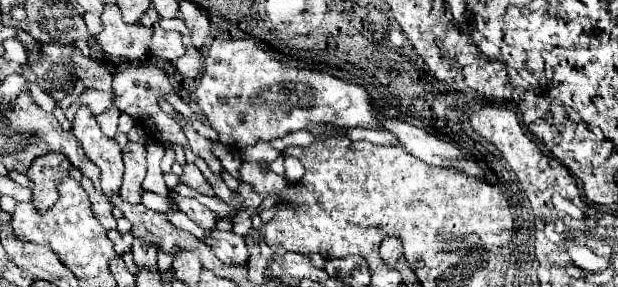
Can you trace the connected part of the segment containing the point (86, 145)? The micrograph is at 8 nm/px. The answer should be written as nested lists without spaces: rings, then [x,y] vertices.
[[[81,106],[77,112],[77,118],[73,122],[73,134],[79,138],[89,160],[95,162],[101,170],[101,182],[99,182],[101,192],[107,198],[119,194],[123,180],[121,146],[115,140],[103,136],[97,120],[85,106]]]

